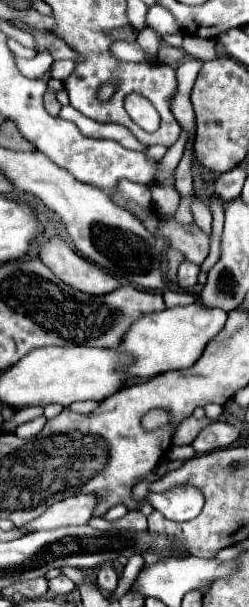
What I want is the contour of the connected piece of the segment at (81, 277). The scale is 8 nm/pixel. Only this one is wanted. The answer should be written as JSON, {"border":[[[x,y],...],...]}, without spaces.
{"border":[[[59,236],[45,238],[41,246],[39,258],[45,266],[49,266],[55,276],[59,276],[65,284],[73,286],[91,296],[103,296],[117,288],[121,288],[121,280],[105,272],[103,268],[87,262],[79,254],[75,254],[67,242]]]}

